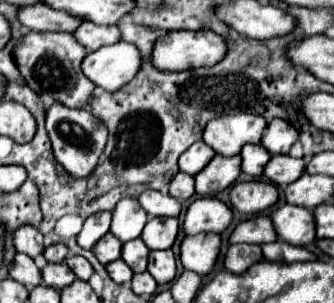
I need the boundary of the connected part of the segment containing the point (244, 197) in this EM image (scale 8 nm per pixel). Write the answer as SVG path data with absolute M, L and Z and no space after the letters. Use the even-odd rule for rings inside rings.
M266 181L236 183L230 191L230 201L244 215L258 215L278 201L278 189Z

